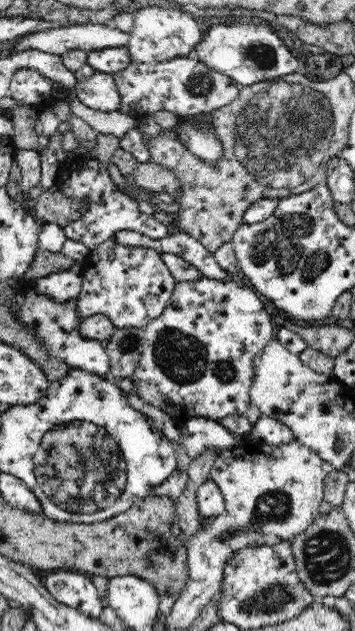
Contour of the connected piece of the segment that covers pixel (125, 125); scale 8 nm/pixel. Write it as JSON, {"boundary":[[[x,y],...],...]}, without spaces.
{"boundary":[[[76,96],[69,101],[69,105],[71,111],[76,116],[79,116],[95,131],[102,134],[122,137],[126,132],[132,130],[132,128],[139,128],[136,120],[130,118],[129,115],[125,115],[121,111],[102,112],[101,110],[92,110],[92,108],[88,108],[78,101]]]}

